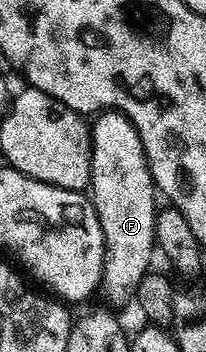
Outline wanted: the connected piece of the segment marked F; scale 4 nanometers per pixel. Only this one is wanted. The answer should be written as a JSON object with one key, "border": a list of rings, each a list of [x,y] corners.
{"border":[[[119,110],[95,115],[92,131],[92,181],[90,201],[96,209],[96,224],[102,239],[104,275],[102,292],[116,308],[132,300],[138,284],[149,273],[156,244],[156,212],[152,173],[144,145],[132,121]]]}

